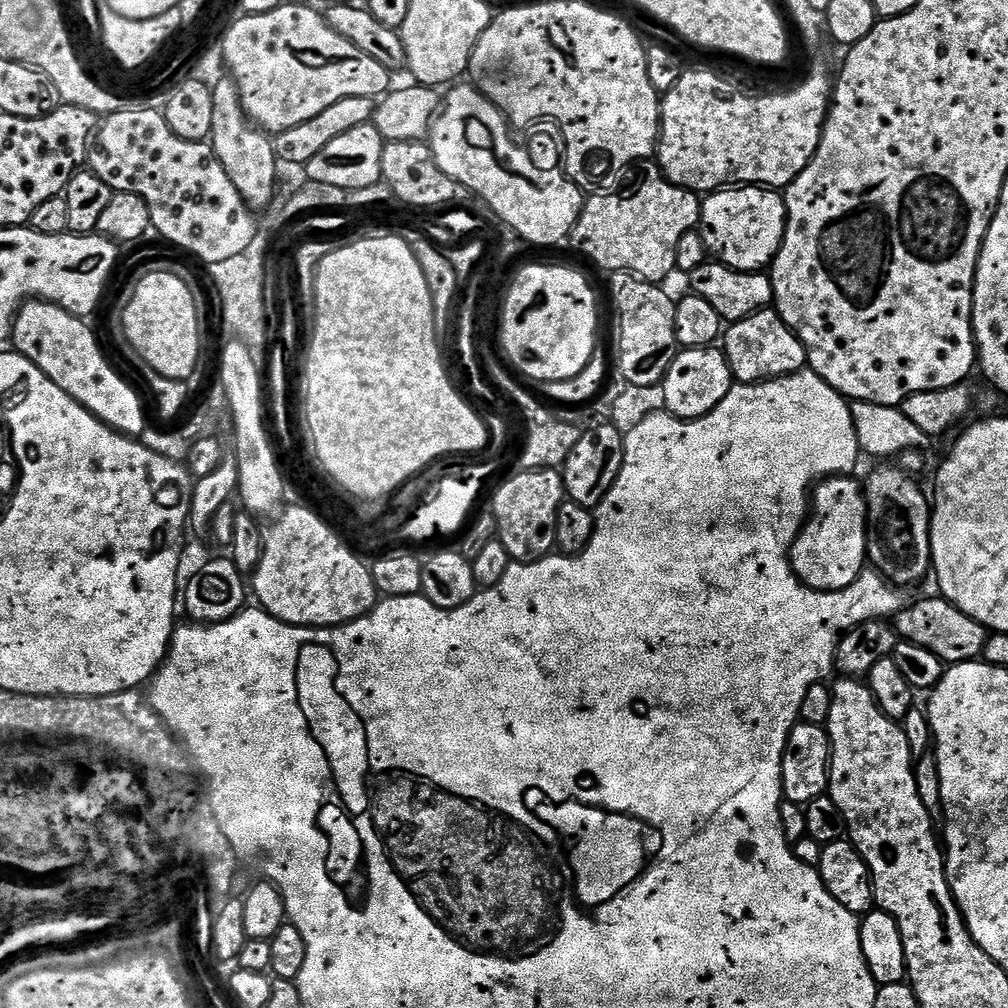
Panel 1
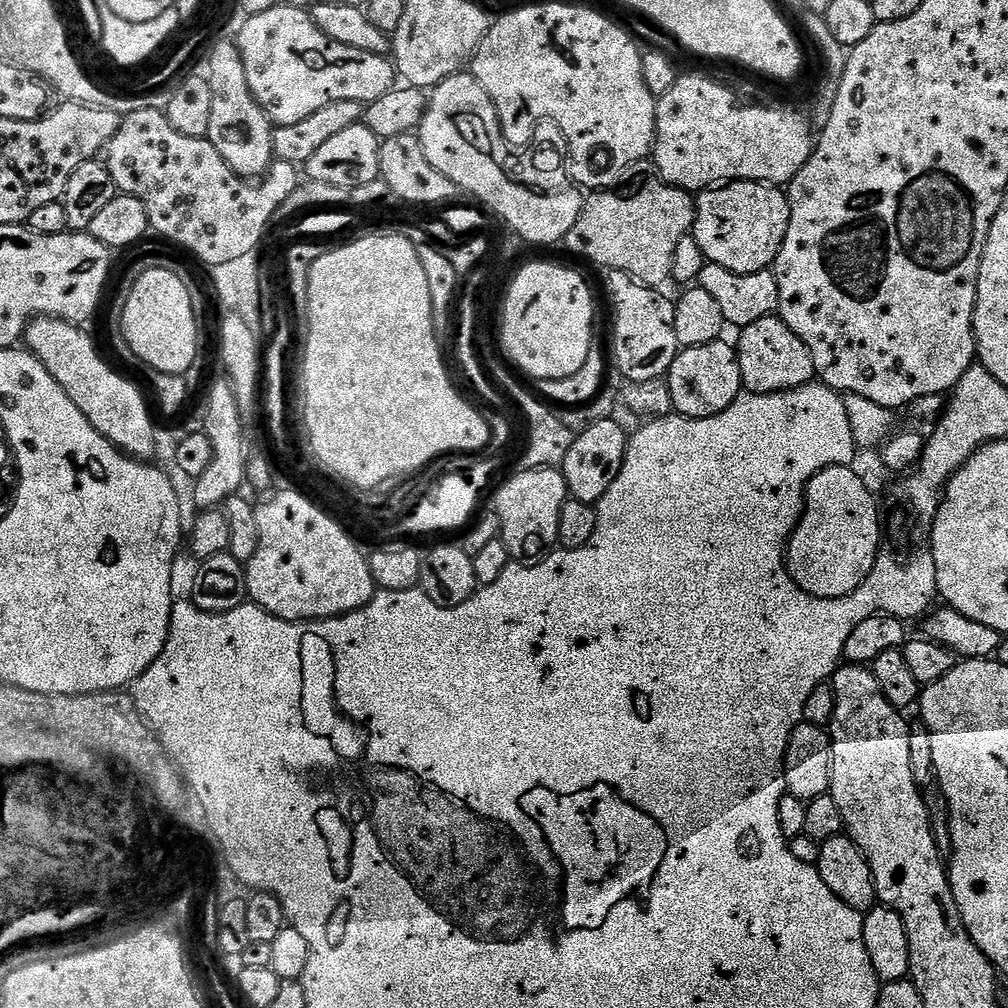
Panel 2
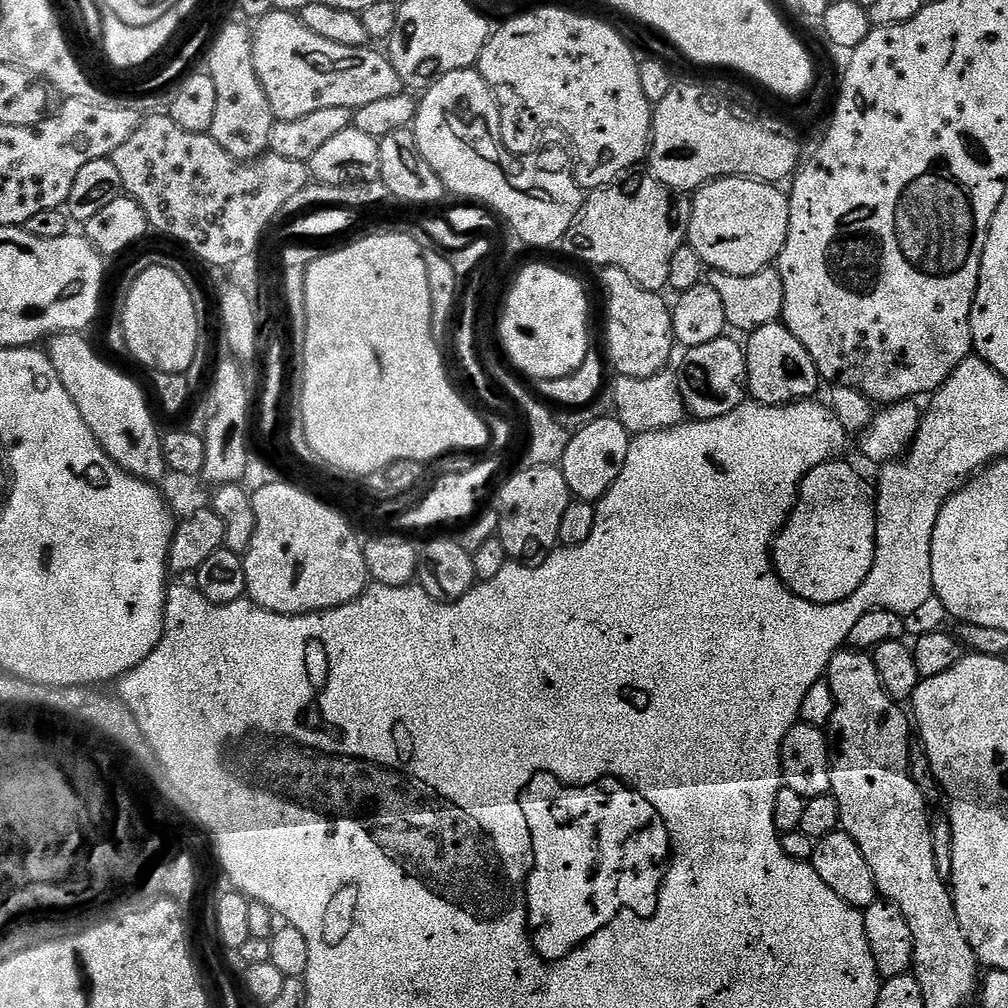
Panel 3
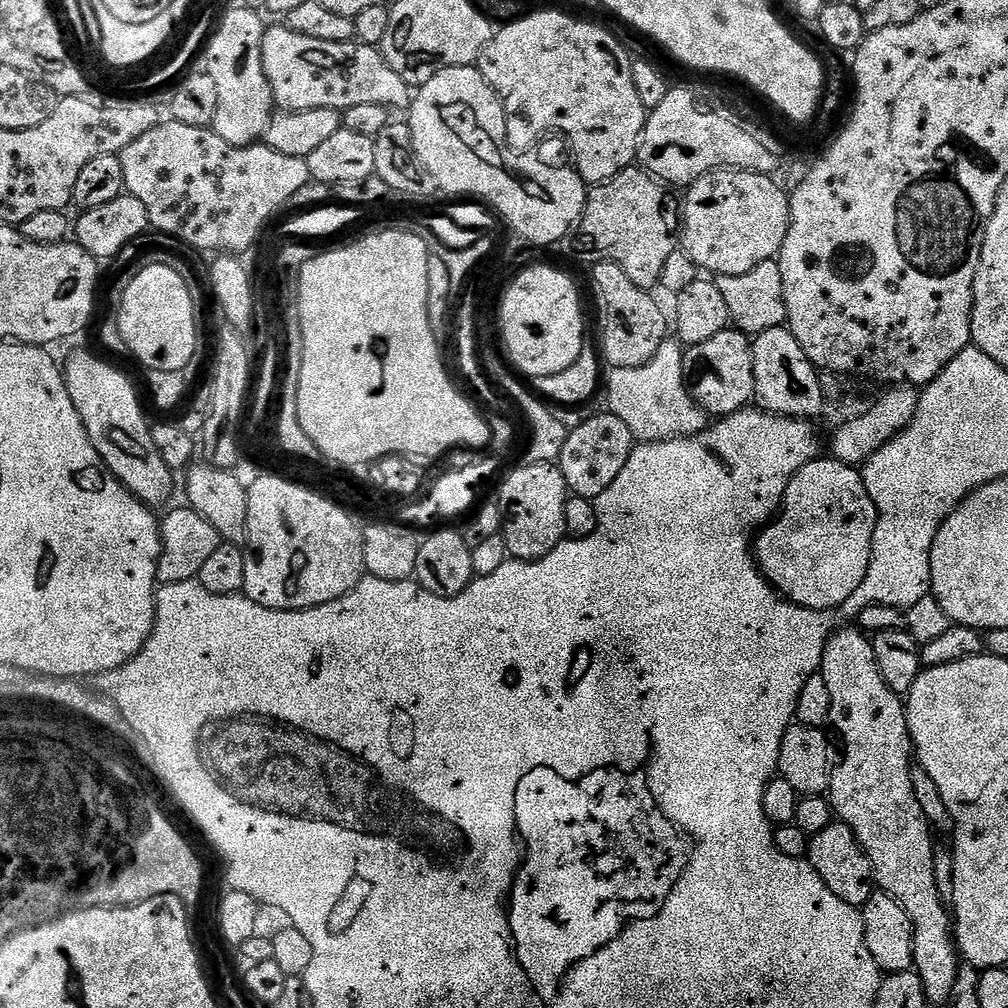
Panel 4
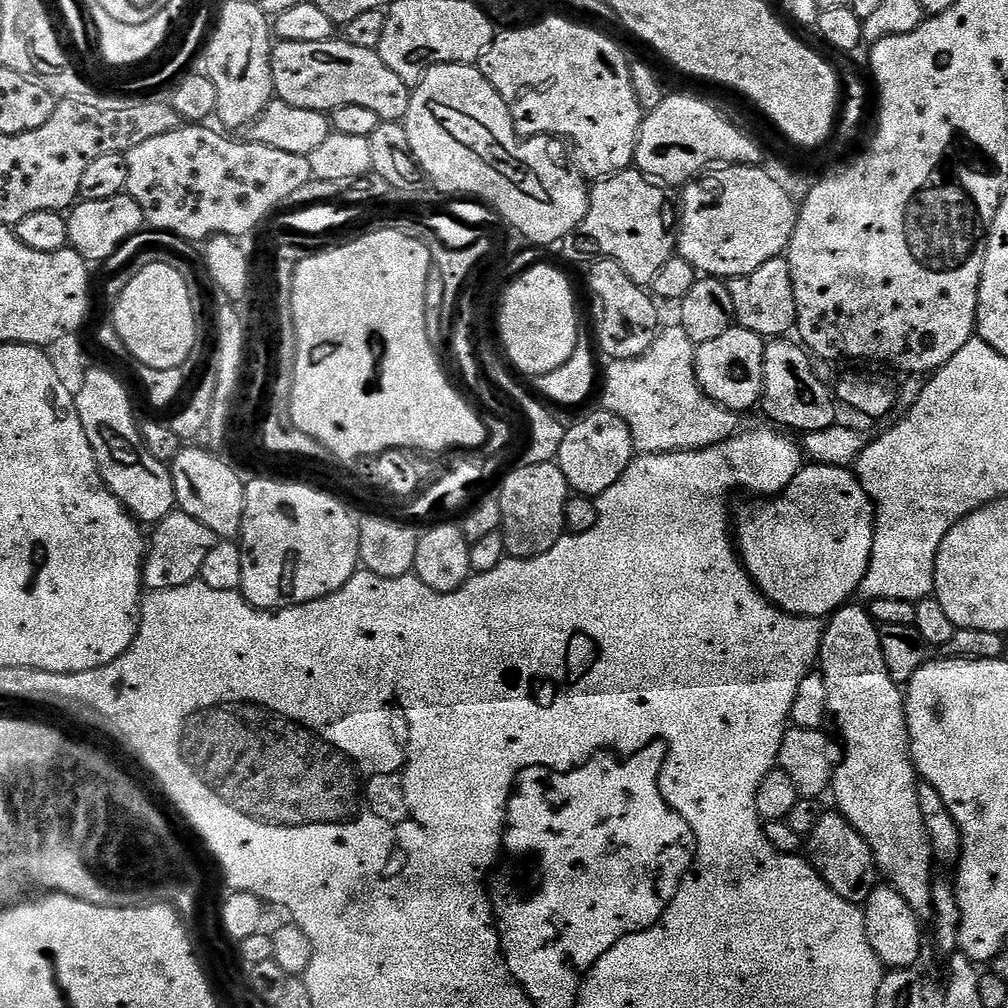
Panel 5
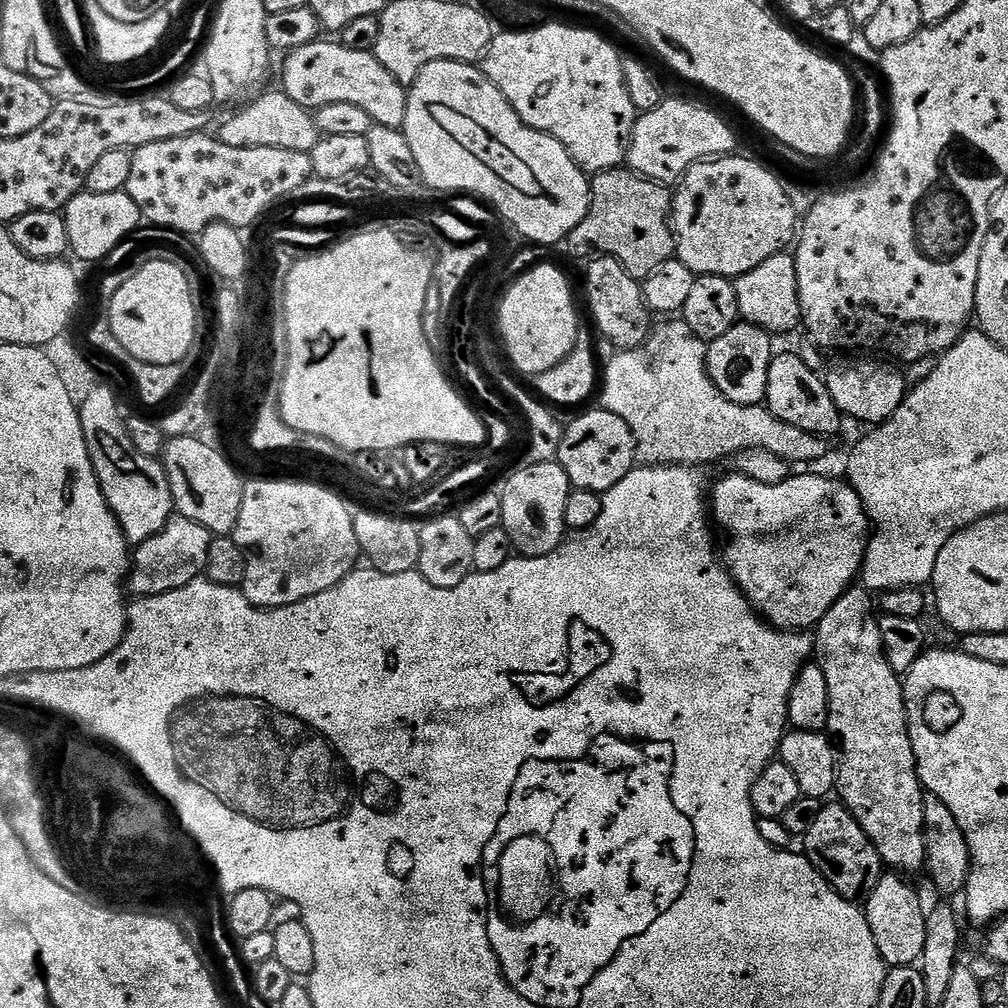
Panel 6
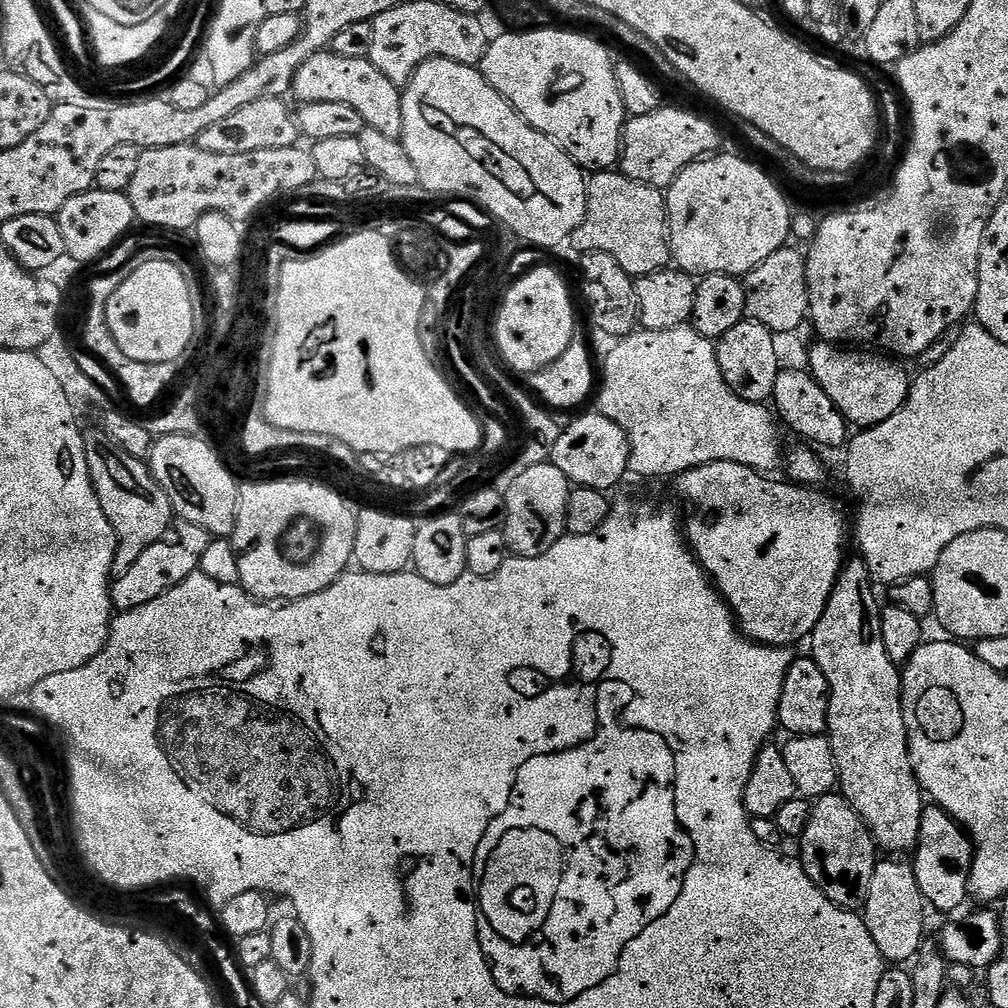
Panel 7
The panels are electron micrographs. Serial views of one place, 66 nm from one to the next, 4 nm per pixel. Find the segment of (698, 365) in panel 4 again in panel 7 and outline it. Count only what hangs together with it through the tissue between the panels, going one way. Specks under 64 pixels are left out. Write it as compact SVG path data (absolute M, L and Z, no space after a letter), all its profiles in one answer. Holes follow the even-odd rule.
M744 319L741 324L734 326L734 330L715 341L718 366L722 370L722 378L742 398L755 404L762 404L772 400L772 391L776 385L778 374L782 371L780 352L776 349L777 337L766 326L757 320Z

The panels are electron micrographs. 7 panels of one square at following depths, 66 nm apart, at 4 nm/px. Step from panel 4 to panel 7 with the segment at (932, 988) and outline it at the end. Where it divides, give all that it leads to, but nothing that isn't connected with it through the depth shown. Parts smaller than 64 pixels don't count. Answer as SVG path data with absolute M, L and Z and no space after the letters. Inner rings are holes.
M863 558L856 560L849 559L840 572L840 577L836 580L834 590L830 594L830 602L826 602L826 610L818 622L818 626L810 637L812 644L811 659L816 661L817 666L826 674L826 682L830 686L830 710L828 711L828 730L827 737L832 741L834 758L836 759L836 775L838 777L838 792L845 800L850 802L850 806L862 818L862 822L868 828L872 839L876 842L877 849L886 851L888 854L908 854L915 849L918 838L920 837L920 827L922 826L922 810L926 803L925 793L922 791L920 783L916 781L916 775L912 769L912 759L908 749L908 731L904 721L904 698L902 695L902 672L894 663L890 662L890 654L886 654L886 645L882 642L882 626L880 625L881 605L876 604L876 592L872 589L874 580L868 569L868 563Z

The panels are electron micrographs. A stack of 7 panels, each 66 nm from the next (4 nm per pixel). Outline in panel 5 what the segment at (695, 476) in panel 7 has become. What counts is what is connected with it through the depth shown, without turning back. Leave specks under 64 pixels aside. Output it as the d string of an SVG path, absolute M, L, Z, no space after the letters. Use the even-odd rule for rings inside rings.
M813 462L805 463L804 467L786 486L786 490L779 496L769 499L761 508L744 508L734 516L734 543L740 558L740 563L744 569L752 576L756 587L770 603L778 605L783 612L788 612L791 616L814 616L817 618L831 617L832 613L844 607L859 593L860 584L866 578L866 570L870 566L870 554L874 550L874 534L876 533L876 508L872 504L872 499L862 490L860 479L856 477L855 471L847 467L838 465L824 465Z

